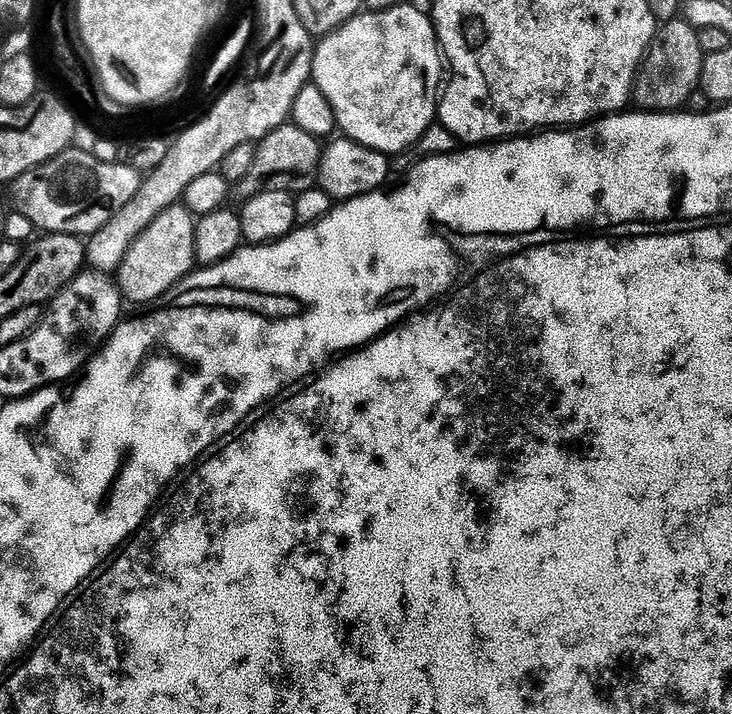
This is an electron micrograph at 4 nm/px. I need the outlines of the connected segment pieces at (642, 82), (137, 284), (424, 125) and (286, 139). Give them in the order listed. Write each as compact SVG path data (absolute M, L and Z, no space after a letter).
M677 18L659 25L656 37L648 48L636 83L632 85L632 100L637 109L646 112L675 113L687 105L690 94L700 88L700 75L706 53L700 45L700 34L687 19Z
M184 206L170 207L154 218L149 228L133 242L121 262L118 287L125 301L151 305L197 267L194 246L196 221L197 217Z
M406 2L394 10L357 14L335 32L329 32L315 45L312 80L326 94L336 115L337 129L347 139L376 152L393 154L406 151L415 140L423 141L427 128L437 119L438 97L442 92L440 68L442 72L442 53L431 15L425 9L423 12L411 8L411 3Z
M289 122L275 128L265 140L259 141L256 161L246 179L247 195L256 196L265 191L265 188L299 194L317 187L322 157L320 144L317 137L306 134L306 130L302 130L297 124Z

